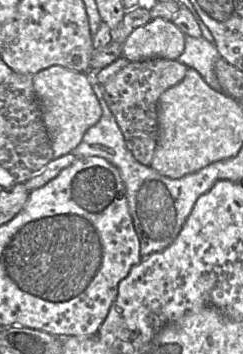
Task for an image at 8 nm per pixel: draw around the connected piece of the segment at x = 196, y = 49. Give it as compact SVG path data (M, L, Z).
M185 35L184 51L176 61L195 69L213 90L222 92L214 72L214 64L219 57L215 41L210 43L203 36L195 38Z

